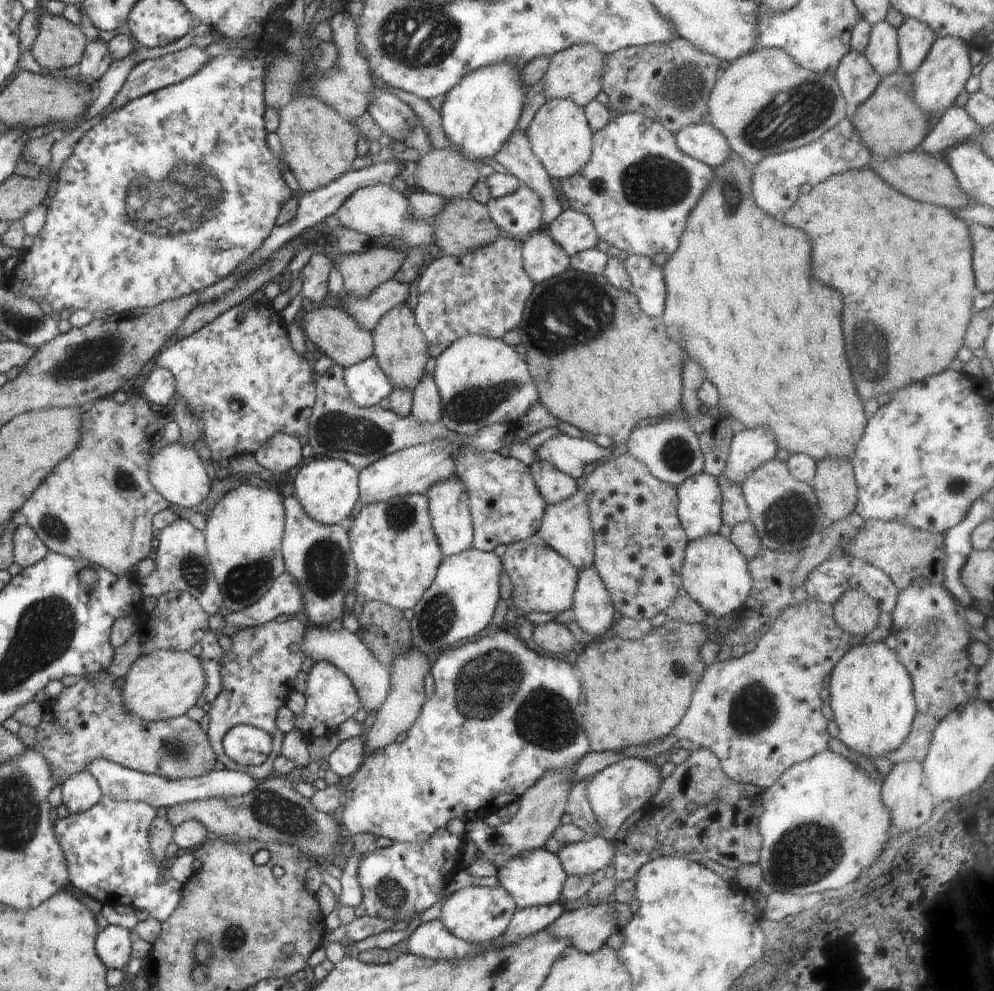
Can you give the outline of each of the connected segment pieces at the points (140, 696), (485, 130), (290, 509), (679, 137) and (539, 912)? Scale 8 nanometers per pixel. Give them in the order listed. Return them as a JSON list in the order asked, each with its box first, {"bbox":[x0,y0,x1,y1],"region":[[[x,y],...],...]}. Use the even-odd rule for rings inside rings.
[{"bbox":[121,650,206,721],"region":[[[159,650],[154,654],[140,655],[125,674],[126,683],[121,688],[125,707],[144,721],[163,721],[185,715],[203,695],[206,675],[201,660],[189,651]]]},{"bbox":[439,61,526,165],"region":[[[510,61],[488,63],[470,71],[445,94],[439,110],[443,129],[449,141],[460,146],[460,152],[469,159],[485,165],[488,158],[494,156],[518,129],[526,94],[526,86],[521,79],[522,67]]]},{"bbox":[281,496,357,626],"region":[[[294,496],[283,500],[285,529],[281,549],[285,567],[303,592],[305,610],[315,626],[327,626],[344,613],[344,598],[357,581],[355,565],[345,525],[317,523]]]},{"bbox":[675,123,730,167],"region":[[[698,123],[681,128],[675,135],[678,148],[688,156],[717,167],[730,157],[726,137],[711,123]]]},{"bbox":[488,901,564,947],"region":[[[556,901],[551,905],[538,905],[527,909],[518,909],[510,919],[510,924],[503,936],[488,944],[488,947],[502,943],[515,943],[518,939],[549,928],[564,912],[563,905],[562,901]]]}]

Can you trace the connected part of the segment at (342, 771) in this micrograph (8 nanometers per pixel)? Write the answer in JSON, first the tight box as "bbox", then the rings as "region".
{"bbox":[324,736,366,781],"region":[[[358,736],[341,742],[324,763],[326,769],[334,771],[346,781],[360,768],[366,753],[366,746]]]}

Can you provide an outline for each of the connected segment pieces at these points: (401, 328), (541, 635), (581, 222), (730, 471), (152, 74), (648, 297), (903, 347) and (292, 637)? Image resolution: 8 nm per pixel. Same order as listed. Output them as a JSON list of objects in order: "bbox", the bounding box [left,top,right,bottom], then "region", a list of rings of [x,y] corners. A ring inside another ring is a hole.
[{"bbox":[372,301,429,390],"region":[[[407,301],[391,308],[372,331],[373,355],[377,358],[380,368],[386,373],[393,388],[409,388],[414,390],[424,376],[424,366],[429,354],[427,342],[415,321],[415,314]]]},{"bbox":[531,621,577,654],"region":[[[557,621],[535,625],[531,639],[548,654],[564,654],[577,642],[568,627]]]},{"bbox":[545,208,599,257],"region":[[[572,208],[563,210],[550,224],[548,224],[545,230],[566,251],[569,257],[580,251],[593,249],[599,242],[598,233],[590,218],[584,213],[575,211]]]},{"bbox":[724,426,778,482],"region":[[[769,426],[740,431],[731,438],[724,475],[740,482],[763,462],[776,457],[778,448],[776,435]]]},{"bbox":[105,44,211,114],"region":[[[193,44],[188,48],[179,51],[176,50],[163,57],[136,63],[128,73],[128,78],[126,78],[124,86],[118,91],[118,94],[116,94],[114,100],[109,104],[105,113],[108,114],[111,111],[121,109],[125,107],[128,102],[136,100],[148,93],[156,92],[170,85],[175,85],[180,81],[185,81],[191,76],[194,76],[197,72],[200,72],[200,69],[204,68],[204,65],[210,61],[211,57],[206,51],[206,48],[203,49]]]},{"bbox":[624,255,667,318],"region":[[[629,255],[624,263],[632,283],[630,292],[638,299],[640,310],[660,318],[667,297],[663,268],[642,255]]]},{"bbox":[780,167,976,403],"region":[[[869,167],[866,169],[850,169],[846,172],[831,176],[820,184],[813,184],[812,190],[807,194],[801,194],[796,202],[780,217],[781,221],[788,226],[795,226],[804,230],[812,238],[812,278],[836,288],[842,292],[844,298],[844,336],[846,336],[846,352],[848,342],[852,342],[852,354],[848,354],[850,370],[854,374],[856,388],[860,392],[863,403],[878,398],[880,394],[893,394],[898,389],[907,387],[915,382],[924,380],[927,376],[940,374],[949,368],[952,361],[957,358],[958,350],[965,344],[965,332],[968,328],[972,312],[972,302],[976,293],[975,274],[973,271],[973,246],[971,236],[968,234],[968,226],[964,220],[956,218],[946,208],[938,208],[932,204],[916,202],[909,196],[902,196],[898,190],[888,186],[876,172]]]},{"bbox":[208,617,307,782],"region":[[[291,617],[286,622],[276,620],[267,622],[259,627],[246,627],[233,634],[233,644],[225,652],[222,660],[223,689],[211,702],[208,712],[210,719],[208,738],[217,761],[222,762],[225,768],[231,771],[240,771],[249,774],[255,781],[261,782],[275,773],[274,759],[281,754],[283,735],[277,727],[277,712],[284,706],[293,692],[294,678],[301,670],[305,654],[295,647],[301,641],[307,628],[296,617]],[[236,725],[252,725],[270,733],[273,749],[270,756],[259,765],[239,765],[230,760],[223,749],[223,738],[230,728]]]}]

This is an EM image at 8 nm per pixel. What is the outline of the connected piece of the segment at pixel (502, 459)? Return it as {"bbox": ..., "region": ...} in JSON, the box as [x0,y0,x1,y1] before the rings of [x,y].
{"bbox":[453,447,547,551],"region":[[[470,447],[456,451],[453,461],[469,494],[475,549],[493,551],[500,544],[508,546],[537,532],[547,502],[538,492],[529,466],[515,458],[502,456],[499,451],[476,451]]]}

